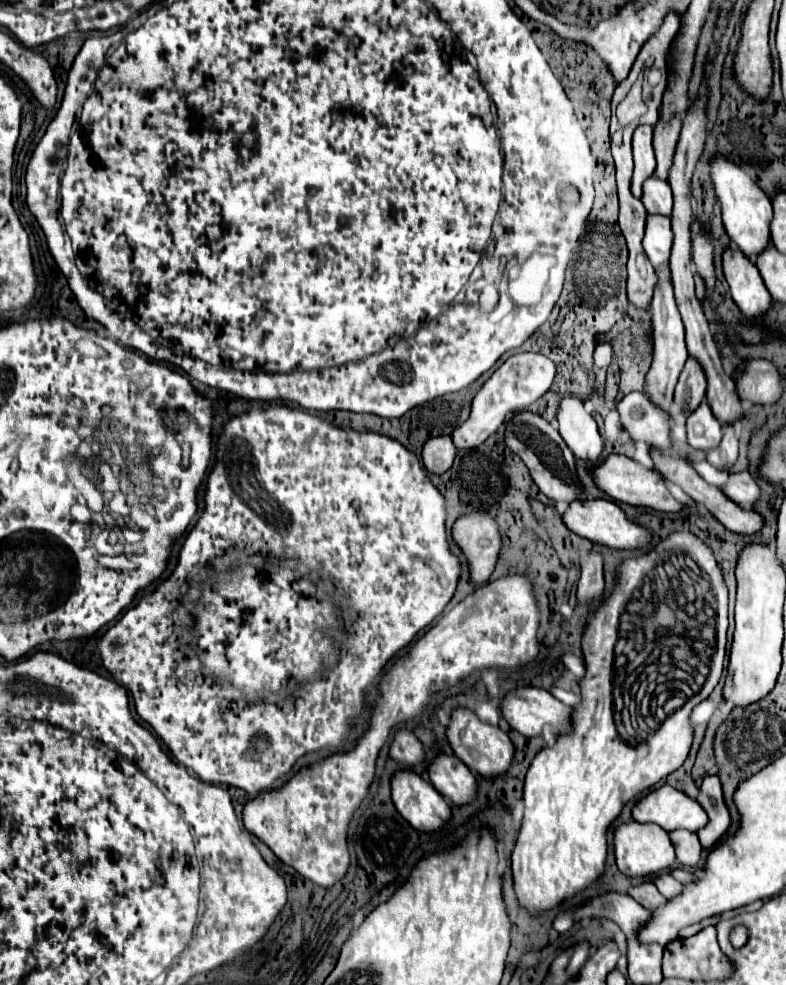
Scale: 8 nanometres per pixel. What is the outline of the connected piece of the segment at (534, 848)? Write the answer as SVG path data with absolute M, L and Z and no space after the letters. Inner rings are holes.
M675 532L665 542L657 544L649 554L625 560L619 566L619 572L621 574L613 594L595 610L583 634L587 674L579 684L583 702L573 712L573 732L569 736L559 736L555 746L543 748L531 762L525 776L525 814L517 844L513 848L511 868L519 906L535 918L557 908L561 902L577 896L593 882L603 878L609 826L621 816L621 810L627 802L635 800L659 780L667 778L667 774L685 762L693 742L689 714L713 692L723 670L723 652L727 642L727 588L711 548L707 548L689 532ZM665 552L675 552L673 556L689 556L689 560L693 560L693 564L697 564L697 568L709 576L711 589L717 589L717 648L713 648L713 668L701 692L697 692L693 700L687 700L685 708L673 712L673 716L665 720L661 728L657 728L657 736L653 736L649 744L641 744L641 748L629 748L629 744L621 744L621 740L617 740L617 728L613 728L613 696L609 696L609 680L613 680L613 640L617 640L617 616L621 616L621 608L625 608L625 600L629 600L631 590L641 588L645 572L653 572L653 564L657 564L657 560L665 560Z

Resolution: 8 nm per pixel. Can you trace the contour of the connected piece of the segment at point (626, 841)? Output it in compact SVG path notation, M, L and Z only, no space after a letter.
M639 822L621 824L615 830L613 848L615 848L615 862L625 876L633 876L633 878L659 876L671 872L673 866L677 864L675 848L671 844L669 832L661 830L657 824L639 824Z

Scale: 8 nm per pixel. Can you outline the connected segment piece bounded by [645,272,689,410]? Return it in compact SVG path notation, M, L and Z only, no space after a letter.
M657 272L657 276L659 276L657 294L653 296L653 304L651 304L651 322L653 322L653 338L655 338L653 364L647 372L645 392L647 392L647 396L651 396L653 402L657 402L657 406L669 410L669 404L673 402L673 388L677 384L677 378L679 378L681 368L685 366L685 360L689 354L687 354L687 346L685 346L685 328L683 328L679 310L675 306L669 272Z

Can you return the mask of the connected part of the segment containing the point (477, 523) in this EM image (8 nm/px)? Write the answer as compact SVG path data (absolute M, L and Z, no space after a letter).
M473 510L453 524L453 540L469 558L471 580L475 584L487 582L503 542L497 520L485 510Z

